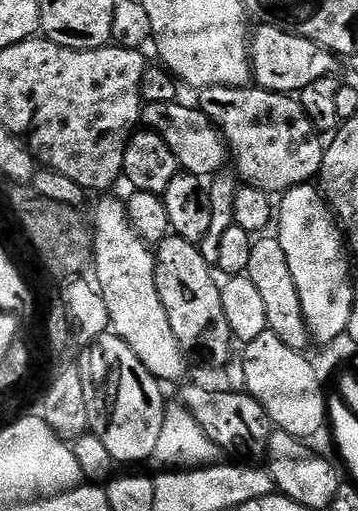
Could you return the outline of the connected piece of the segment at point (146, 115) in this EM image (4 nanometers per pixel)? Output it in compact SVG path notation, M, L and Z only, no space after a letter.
M175 101L147 103L142 109L141 123L149 131L160 134L164 142L168 142L172 154L176 154L181 171L190 172L199 178L207 178L206 176L210 175L213 177L218 174L213 172L220 171L222 163L227 163L226 141L223 140L222 133L215 128L213 122L203 114L201 108L197 106L189 108L188 105L180 103Z

